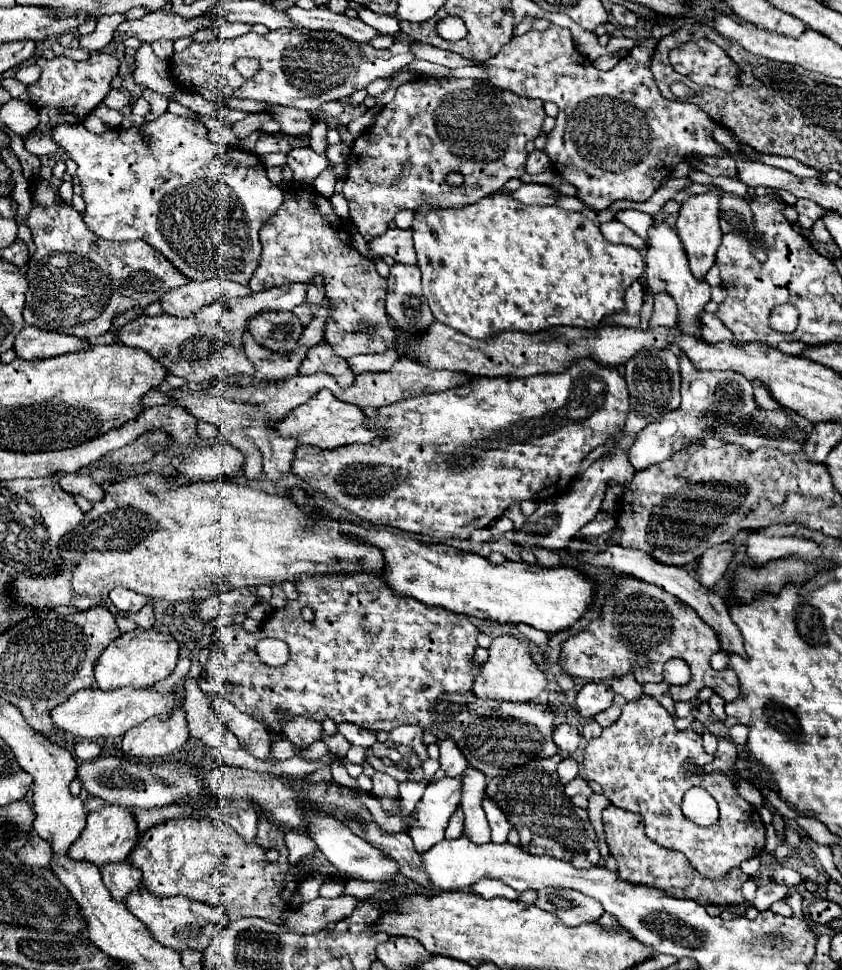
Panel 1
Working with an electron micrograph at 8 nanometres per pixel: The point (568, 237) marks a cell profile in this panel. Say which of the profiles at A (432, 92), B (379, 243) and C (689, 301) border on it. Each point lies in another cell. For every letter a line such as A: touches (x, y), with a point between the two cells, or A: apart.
A: touches (453, 207)
B: touches (414, 246)
C: touches (644, 262)

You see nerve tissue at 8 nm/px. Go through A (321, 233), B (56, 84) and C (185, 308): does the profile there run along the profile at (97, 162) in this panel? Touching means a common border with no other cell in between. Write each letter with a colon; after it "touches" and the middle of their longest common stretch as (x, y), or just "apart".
A: touches (259, 237)
B: touches (65, 123)
C: touches (218, 276)

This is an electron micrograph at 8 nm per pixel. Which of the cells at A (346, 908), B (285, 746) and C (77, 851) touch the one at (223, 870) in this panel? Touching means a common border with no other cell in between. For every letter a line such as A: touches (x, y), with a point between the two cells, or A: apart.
A: touches (283, 915)
B: apart
C: touches (133, 847)

